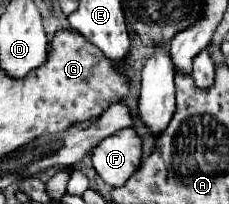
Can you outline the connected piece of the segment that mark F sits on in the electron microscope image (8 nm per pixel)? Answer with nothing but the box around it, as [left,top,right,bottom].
[91,127,141,187]

